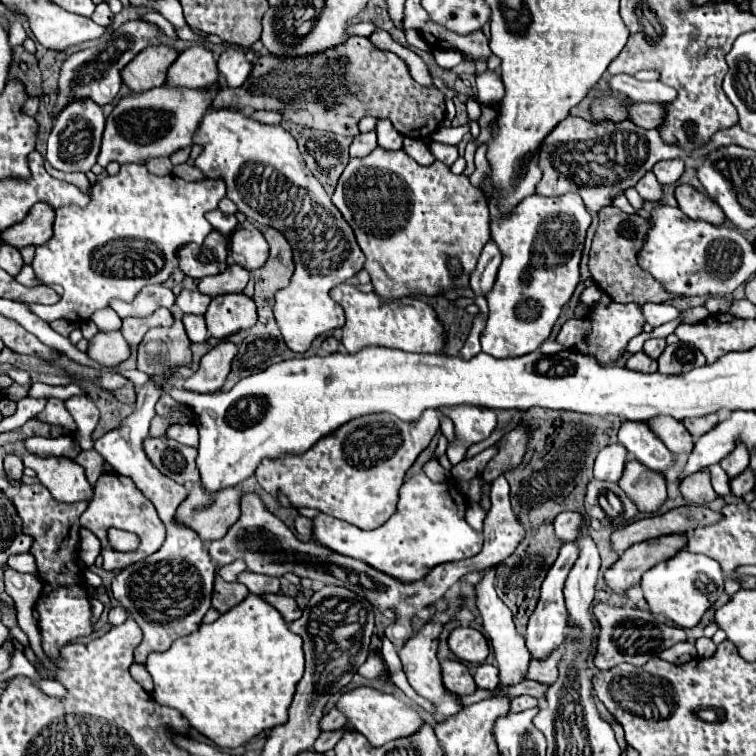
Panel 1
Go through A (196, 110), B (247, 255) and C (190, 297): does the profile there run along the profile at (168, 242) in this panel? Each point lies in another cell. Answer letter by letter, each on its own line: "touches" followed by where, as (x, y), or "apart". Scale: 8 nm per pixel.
A: touches (133, 162)
B: apart
C: apart

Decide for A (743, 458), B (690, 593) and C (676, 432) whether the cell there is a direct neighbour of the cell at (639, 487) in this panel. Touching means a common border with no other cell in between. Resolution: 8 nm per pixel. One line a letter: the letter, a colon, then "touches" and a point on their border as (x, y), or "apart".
A: apart
B: apart
C: apart

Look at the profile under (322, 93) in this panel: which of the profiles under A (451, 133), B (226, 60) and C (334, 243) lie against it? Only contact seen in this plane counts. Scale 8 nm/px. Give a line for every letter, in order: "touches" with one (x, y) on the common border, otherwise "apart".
A: touches (435, 130)
B: touches (243, 83)
C: touches (226, 107)

